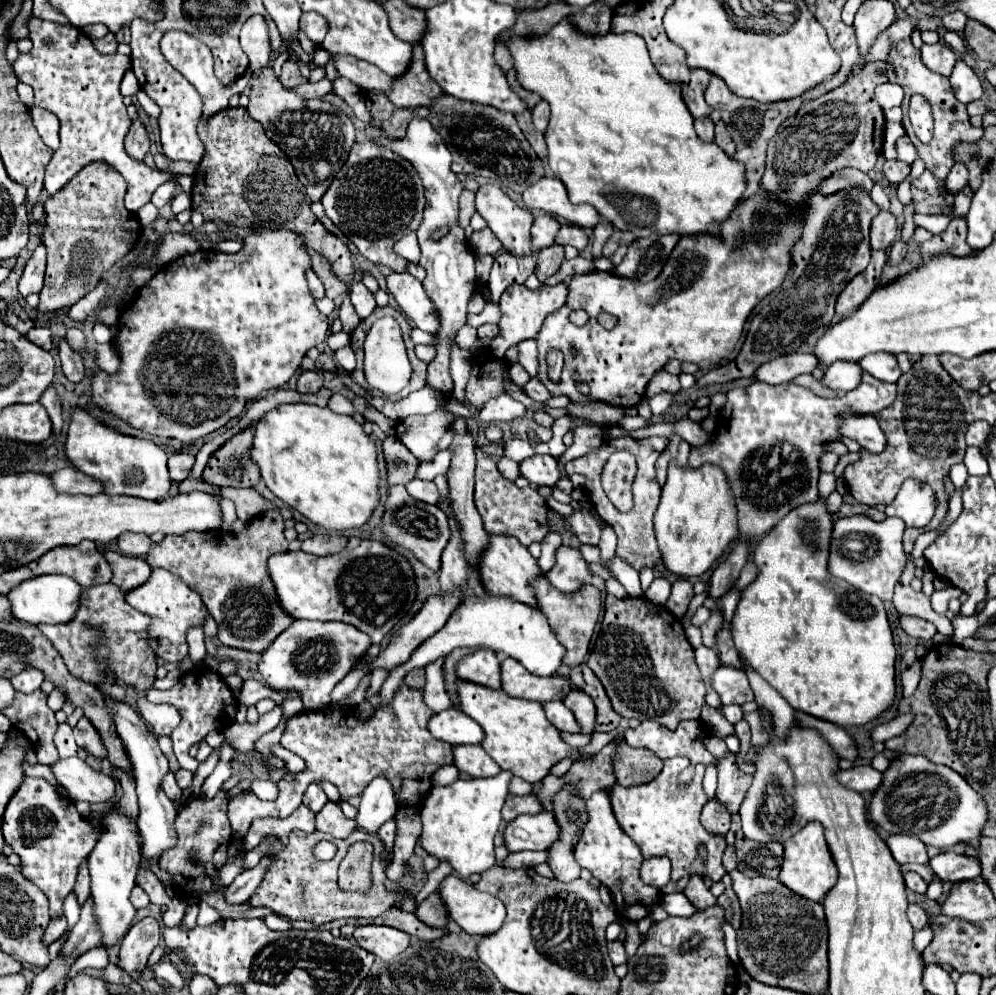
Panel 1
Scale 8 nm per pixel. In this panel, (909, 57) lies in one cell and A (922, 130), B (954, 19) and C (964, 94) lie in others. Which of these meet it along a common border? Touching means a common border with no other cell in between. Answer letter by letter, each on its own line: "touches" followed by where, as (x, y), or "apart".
A: touches (931, 114)
B: apart
C: touches (954, 93)

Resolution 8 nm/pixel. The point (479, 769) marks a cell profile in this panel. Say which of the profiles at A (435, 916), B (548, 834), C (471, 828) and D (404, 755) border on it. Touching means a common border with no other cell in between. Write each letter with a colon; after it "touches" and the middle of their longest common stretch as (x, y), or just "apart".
A: apart
B: apart
C: touches (486, 777)
D: touches (453, 755)

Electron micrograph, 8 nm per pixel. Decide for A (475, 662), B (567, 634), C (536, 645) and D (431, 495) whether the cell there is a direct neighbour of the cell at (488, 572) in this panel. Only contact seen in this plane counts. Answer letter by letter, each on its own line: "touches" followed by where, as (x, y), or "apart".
A: apart
B: touches (534, 589)
C: touches (514, 599)
D: apart

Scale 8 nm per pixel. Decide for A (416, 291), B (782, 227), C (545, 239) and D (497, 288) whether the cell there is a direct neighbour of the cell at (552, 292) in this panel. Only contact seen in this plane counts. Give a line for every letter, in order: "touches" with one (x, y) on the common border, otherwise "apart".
A: apart
B: touches (552, 312)
C: apart
D: touches (506, 288)

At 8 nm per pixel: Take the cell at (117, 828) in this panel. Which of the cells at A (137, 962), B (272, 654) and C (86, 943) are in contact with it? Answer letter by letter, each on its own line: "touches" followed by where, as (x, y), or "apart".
A: touches (127, 931)
B: apart
C: touches (96, 921)

